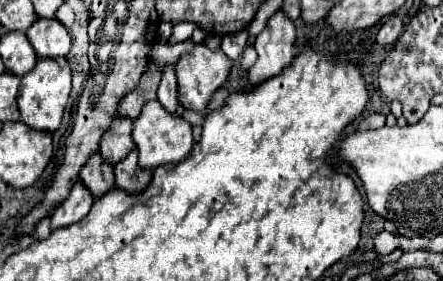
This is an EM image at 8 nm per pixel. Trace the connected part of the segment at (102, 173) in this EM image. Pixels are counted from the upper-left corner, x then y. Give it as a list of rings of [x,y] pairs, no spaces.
[[[97,150],[97,152],[93,152],[93,156],[85,164],[85,168],[81,168],[79,178],[85,180],[85,186],[93,192],[95,198],[99,198],[109,188],[113,188],[113,184],[115,184],[115,180],[113,180],[113,164],[109,164],[101,156],[101,152]]]

